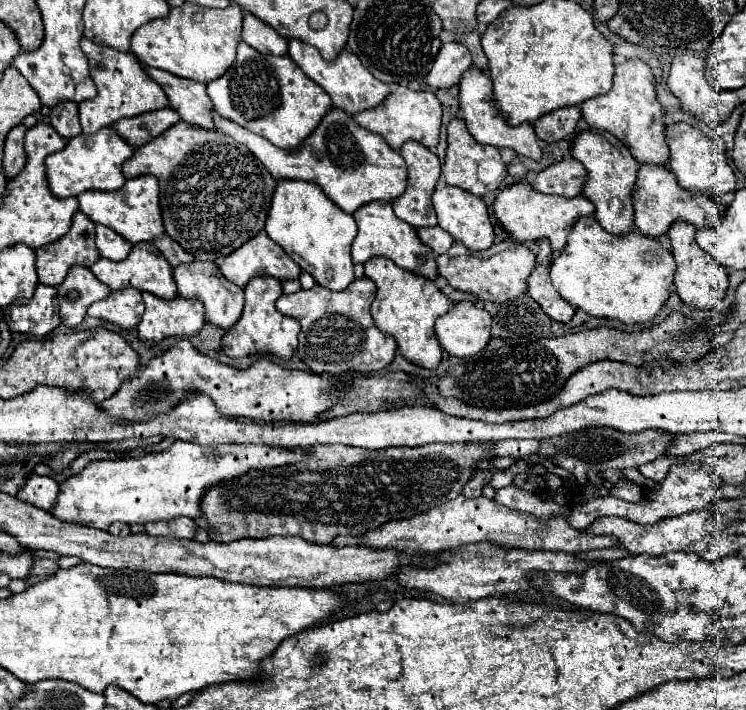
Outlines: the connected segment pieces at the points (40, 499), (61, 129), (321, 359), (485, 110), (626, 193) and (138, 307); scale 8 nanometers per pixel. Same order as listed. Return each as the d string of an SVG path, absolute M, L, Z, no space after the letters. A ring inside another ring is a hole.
M32 474L26 482L26 486L20 488L18 498L32 504L32 506L40 506L44 510L50 510L56 502L58 496L58 484L54 482L54 478L50 476L38 476Z
M62 102L56 104L50 112L50 124L52 128L64 138L70 140L74 136L78 136L82 132L80 128L80 120L78 120L78 104L74 102Z
M370 278L354 280L348 290L332 292L322 286L314 286L312 290L300 290L296 294L282 294L276 300L278 312L284 316L292 316L302 324L300 330L300 346L298 354L302 362L316 374L346 374L346 372L376 372L386 368L396 354L396 342L394 338L388 338L380 334L380 330L374 326L374 320L370 316L370 304L376 296L376 284Z
M474 66L462 74L462 80L460 80L460 108L464 112L468 132L476 138L478 144L488 144L488 146L494 146L494 148L512 148L516 154L526 156L530 160L540 160L542 158L540 140L536 138L532 124L524 122L520 126L506 126L506 122L500 118L498 108L494 104L490 76L480 72Z
M586 130L574 138L574 146L572 146L570 154L586 170L582 196L586 196L588 200L594 202L596 220L600 222L600 226L610 234L618 234L618 236L630 234L634 230L634 208L632 208L630 194L632 194L632 186L636 182L636 172L638 172L640 164L632 158L630 152L626 152L626 156L624 156L618 148L614 148L608 142L608 138L604 134L592 132L592 130Z
M132 288L110 292L108 298L88 306L88 316L112 322L124 330L132 330L140 322L142 314L144 314L142 294Z

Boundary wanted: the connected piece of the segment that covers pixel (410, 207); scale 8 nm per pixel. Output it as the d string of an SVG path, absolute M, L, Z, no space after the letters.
M406 142L402 148L400 148L400 156L404 158L406 162L406 168L408 168L408 188L406 192L396 198L392 202L392 208L394 208L394 214L408 222L410 226L414 228L426 228L426 226L436 226L438 220L430 218L434 216L434 208L432 208L432 202L430 202L430 196L436 188L436 182L440 178L440 160L436 154L432 154L428 148L424 148L422 144L418 142Z

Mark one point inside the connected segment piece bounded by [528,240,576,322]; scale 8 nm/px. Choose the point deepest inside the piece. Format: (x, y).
(539, 285)

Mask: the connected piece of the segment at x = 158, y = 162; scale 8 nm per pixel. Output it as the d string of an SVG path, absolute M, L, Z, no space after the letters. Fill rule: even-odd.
M162 108L156 112L118 120L110 128L120 138L124 138L130 146L134 146L132 158L128 158L122 164L122 174L126 178L136 178L142 174L156 176L156 180L160 184L160 208L162 208L162 220L164 220L166 234L172 240L176 240L186 252L190 252L196 260L214 262L218 258L226 258L236 248L240 248L244 242L248 242L250 238L254 238L256 234L260 234L264 230L264 222L266 222L266 216L270 210L276 180L268 174L268 170L264 170L264 164L256 156L252 156L252 152L244 144L234 142L226 134L220 134L214 130L204 130L200 126L192 126L182 120L180 122L176 122L176 120L180 120L176 110Z

